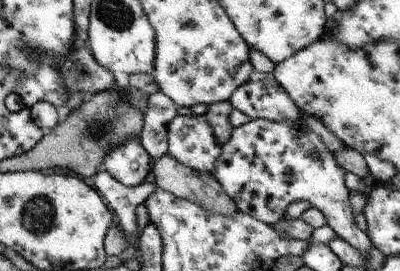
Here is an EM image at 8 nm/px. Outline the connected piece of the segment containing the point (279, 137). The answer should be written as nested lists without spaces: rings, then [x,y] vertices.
[[[255,118],[232,129],[231,139],[222,144],[222,155],[213,176],[221,182],[227,195],[234,198],[241,212],[267,225],[279,223],[293,201],[309,201],[313,208],[325,215],[326,224],[337,236],[361,253],[368,254],[373,245],[370,236],[355,224],[348,199],[350,190],[345,183],[346,172],[303,119],[272,122]]]

